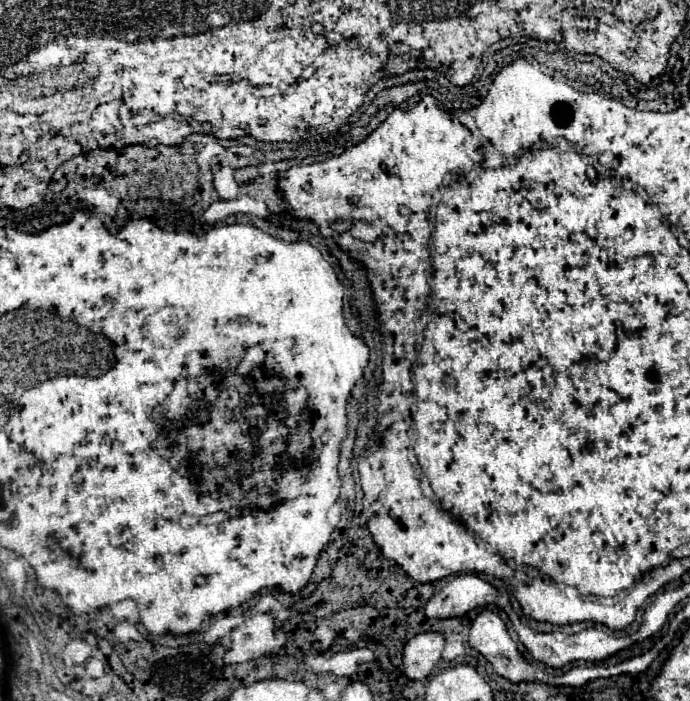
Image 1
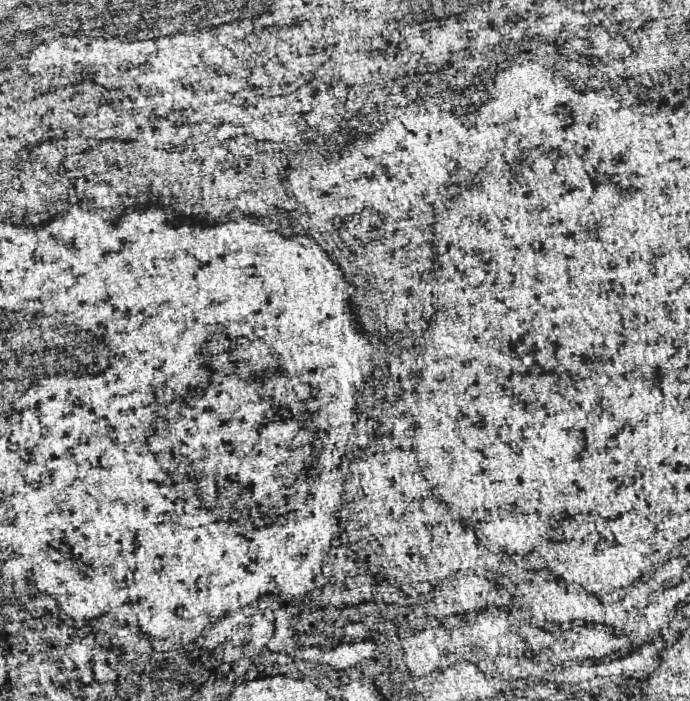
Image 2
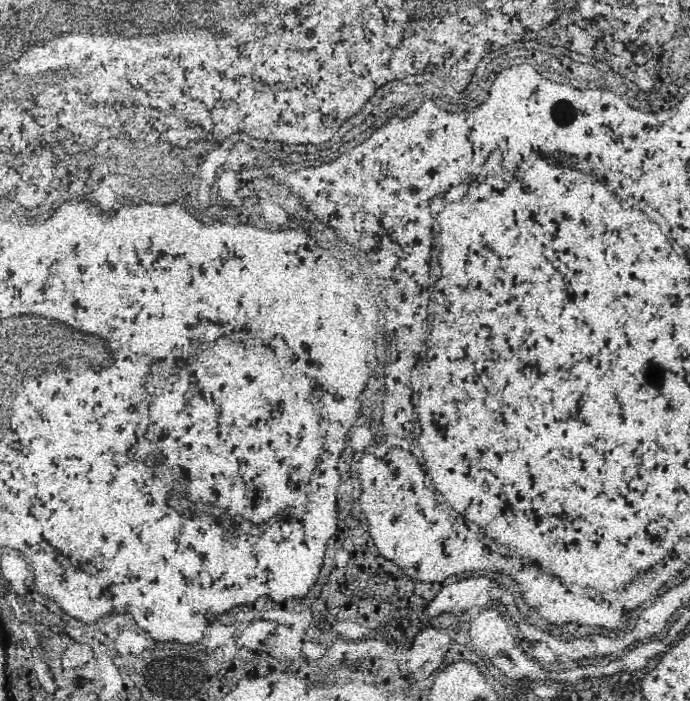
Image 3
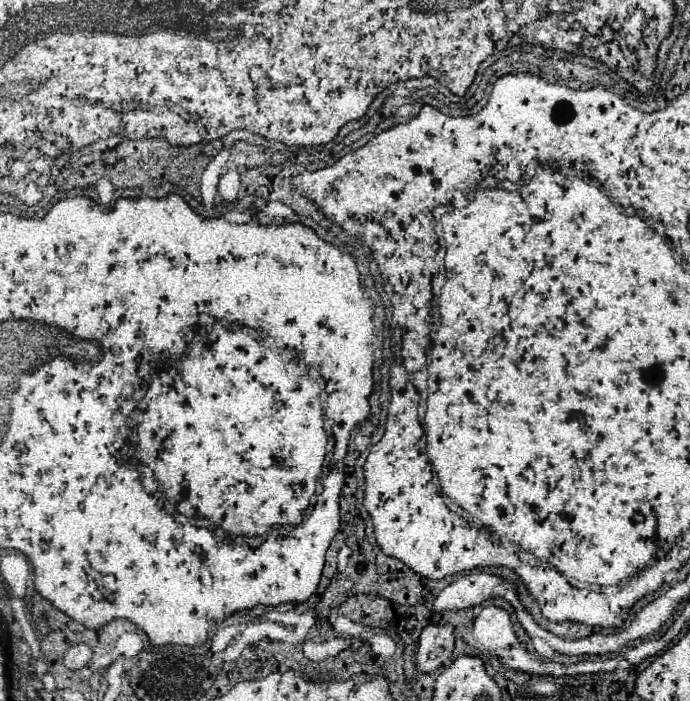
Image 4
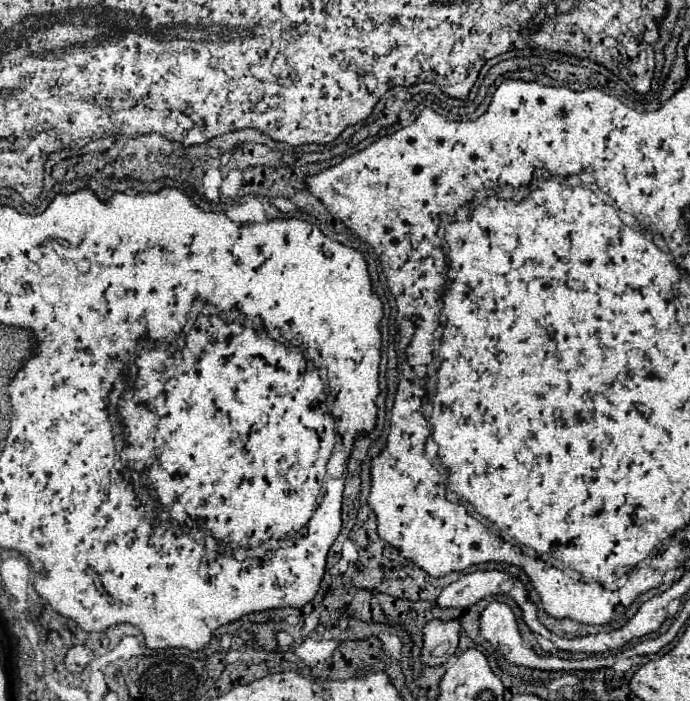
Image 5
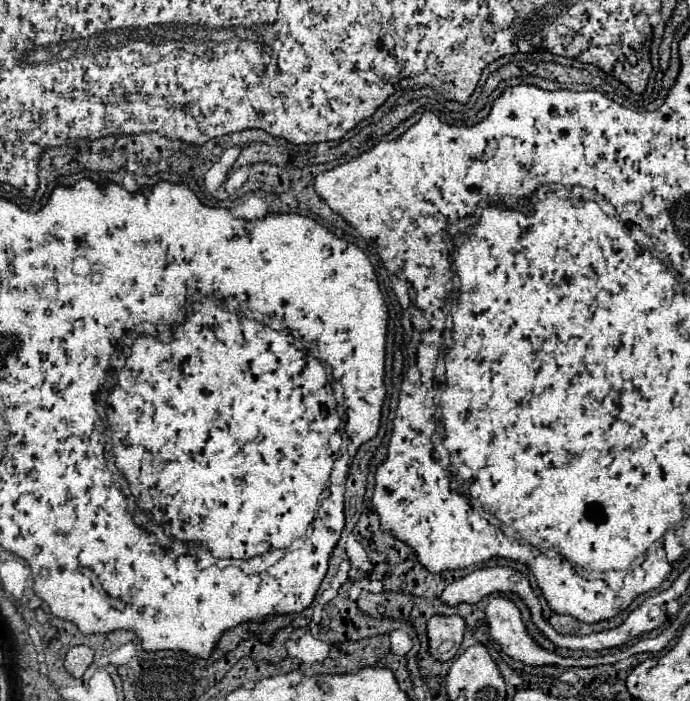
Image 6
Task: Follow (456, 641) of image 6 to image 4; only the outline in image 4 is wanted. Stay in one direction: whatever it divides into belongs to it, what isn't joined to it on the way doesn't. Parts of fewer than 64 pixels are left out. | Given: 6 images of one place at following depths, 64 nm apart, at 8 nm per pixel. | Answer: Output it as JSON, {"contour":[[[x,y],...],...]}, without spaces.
{"contour":[[[428,624],[418,640],[418,650],[414,656],[416,668],[420,672],[436,672],[454,650],[454,630],[452,626]]]}

